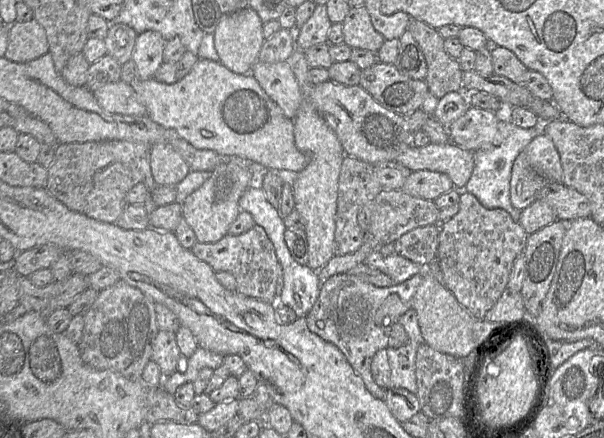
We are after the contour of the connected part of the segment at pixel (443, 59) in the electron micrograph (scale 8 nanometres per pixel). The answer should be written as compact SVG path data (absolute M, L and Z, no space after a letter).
M416 19L410 20L407 29L424 54L429 93L440 99L448 92L462 91L463 70L458 60L445 51L444 38L438 30Z

